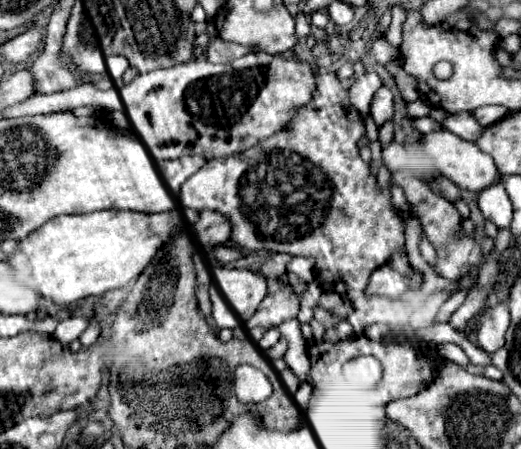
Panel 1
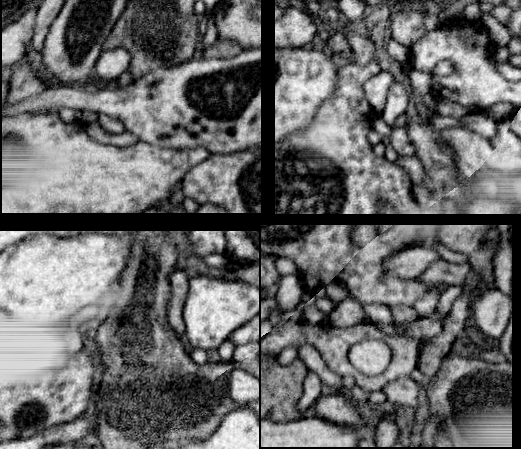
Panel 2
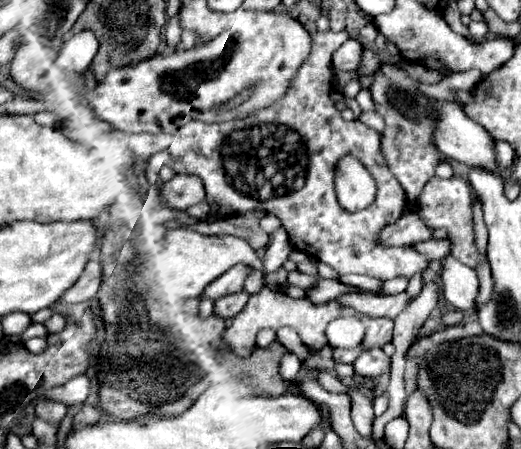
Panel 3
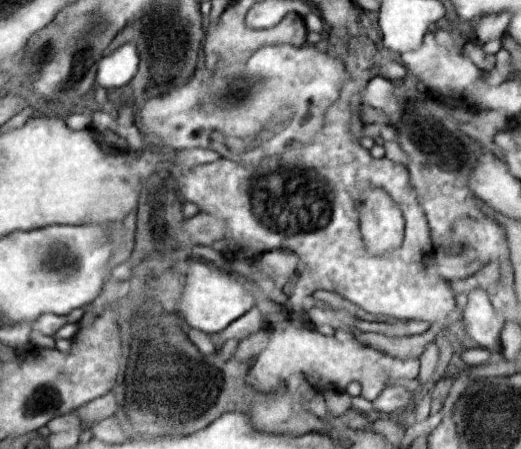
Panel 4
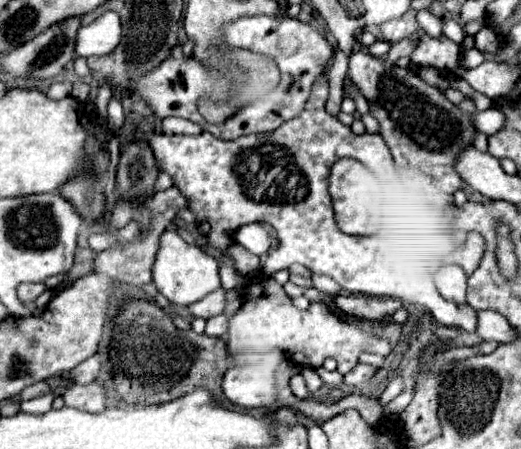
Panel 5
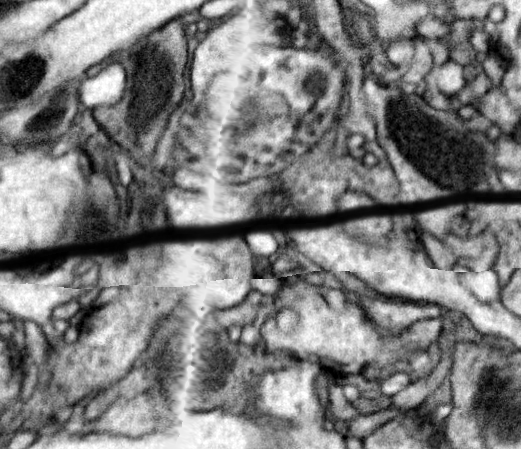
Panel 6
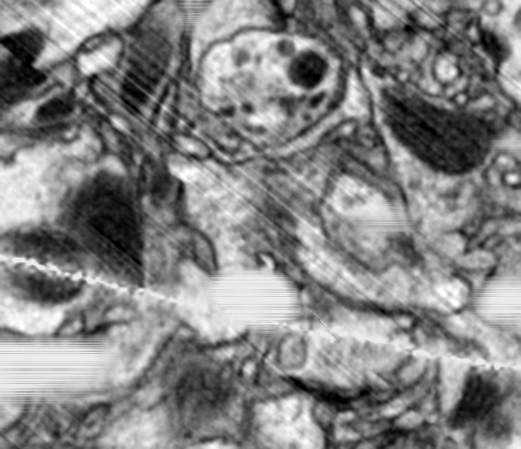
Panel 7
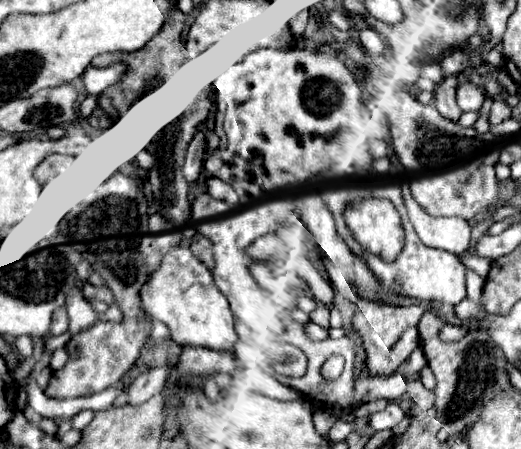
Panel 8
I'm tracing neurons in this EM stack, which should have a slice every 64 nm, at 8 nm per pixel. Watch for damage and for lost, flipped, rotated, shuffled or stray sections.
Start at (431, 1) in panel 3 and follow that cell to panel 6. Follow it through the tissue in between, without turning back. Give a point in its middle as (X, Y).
(441, 55)

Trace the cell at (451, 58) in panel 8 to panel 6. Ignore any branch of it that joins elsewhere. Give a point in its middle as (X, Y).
(421, 66)

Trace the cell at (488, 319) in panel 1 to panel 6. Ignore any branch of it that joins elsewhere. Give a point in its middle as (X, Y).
(483, 283)

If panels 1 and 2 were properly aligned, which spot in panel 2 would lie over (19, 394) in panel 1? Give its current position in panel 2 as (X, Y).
(3, 411)

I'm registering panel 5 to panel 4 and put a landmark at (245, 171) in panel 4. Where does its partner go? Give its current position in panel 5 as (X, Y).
(224, 143)

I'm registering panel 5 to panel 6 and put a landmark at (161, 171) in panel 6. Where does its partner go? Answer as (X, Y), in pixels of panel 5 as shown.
(153, 116)

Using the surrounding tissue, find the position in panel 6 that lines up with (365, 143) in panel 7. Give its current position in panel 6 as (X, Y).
(370, 160)

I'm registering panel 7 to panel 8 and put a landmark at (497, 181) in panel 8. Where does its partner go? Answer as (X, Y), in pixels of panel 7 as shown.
(491, 192)

